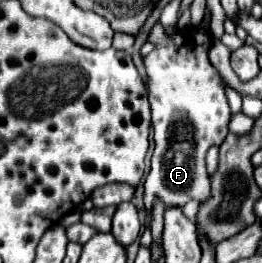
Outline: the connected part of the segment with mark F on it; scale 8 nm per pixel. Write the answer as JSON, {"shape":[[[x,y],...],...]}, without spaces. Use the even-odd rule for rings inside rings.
{"shape":[[[155,24],[151,32],[147,34],[147,42],[155,46],[151,54],[143,58],[145,70],[147,70],[147,92],[149,92],[149,104],[151,104],[151,126],[153,126],[153,140],[155,140],[155,152],[151,158],[151,172],[145,180],[145,190],[143,190],[143,202],[145,202],[145,212],[149,216],[149,224],[140,237],[140,245],[149,247],[152,243],[151,235],[151,215],[155,200],[163,202],[163,208],[183,208],[189,200],[197,200],[203,204],[211,196],[211,182],[209,174],[205,168],[205,154],[211,146],[219,146],[225,136],[227,136],[227,126],[231,120],[231,110],[227,104],[225,88],[221,84],[219,72],[213,68],[209,62],[209,50],[211,50],[211,34],[205,30],[199,30],[197,26],[189,26],[185,30],[177,30],[175,34],[167,34],[163,24]],[[185,122],[187,126],[179,128],[177,124]]]}

